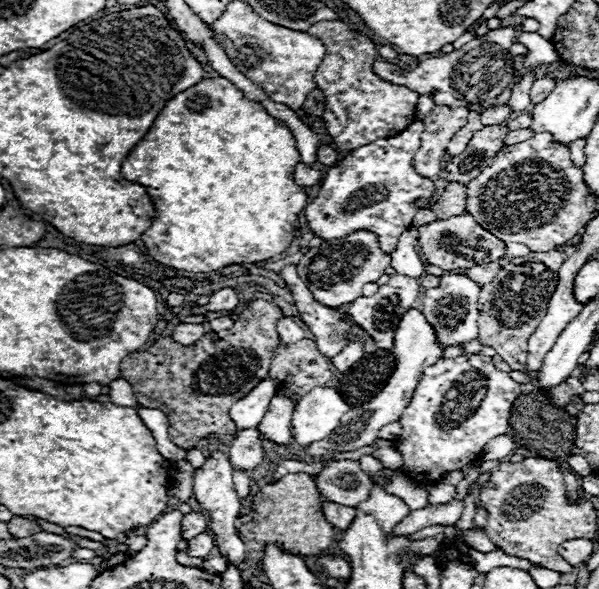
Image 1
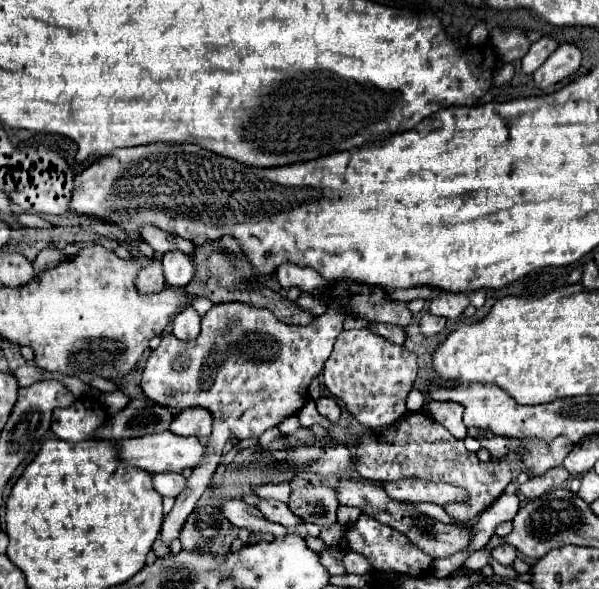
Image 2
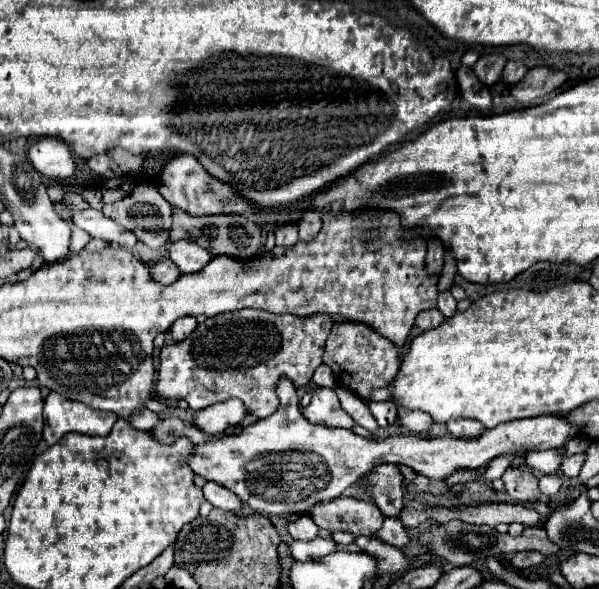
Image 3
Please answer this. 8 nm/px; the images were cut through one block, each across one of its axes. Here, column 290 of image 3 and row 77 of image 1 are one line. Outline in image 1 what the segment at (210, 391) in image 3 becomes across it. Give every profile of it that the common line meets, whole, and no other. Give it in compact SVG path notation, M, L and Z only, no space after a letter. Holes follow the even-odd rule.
M342 20L314 24L314 26L308 28L308 34L312 34L314 38L320 38L326 46L324 62L318 66L318 70L314 74L314 80L326 96L326 110L322 114L322 118L326 122L326 130L334 138L336 146L340 150L350 152L350 150L356 150L358 146L364 146L364 144L374 142L378 138L388 138L388 136L400 134L402 130L408 128L410 122L414 122L418 94L414 90L406 88L406 86L386 82L374 72L374 60L378 56L378 52L374 48L374 42L370 42L366 36L356 36Z

